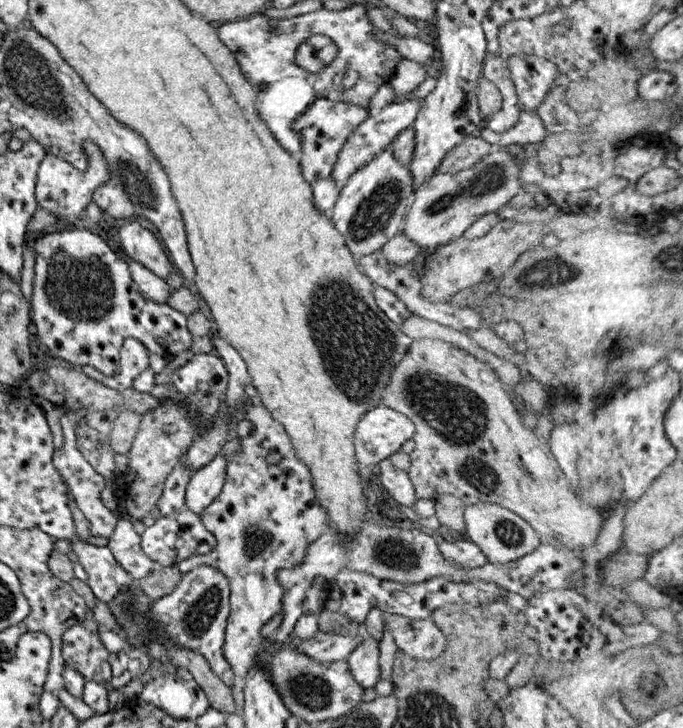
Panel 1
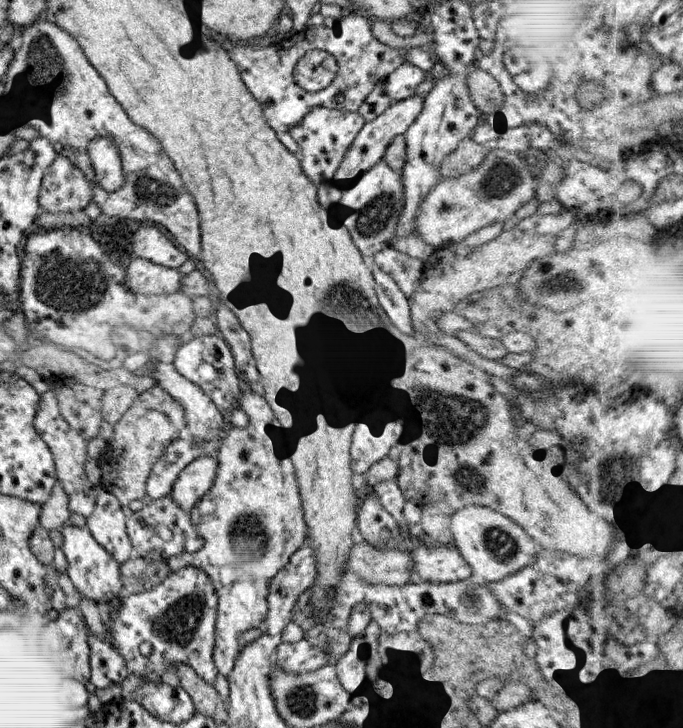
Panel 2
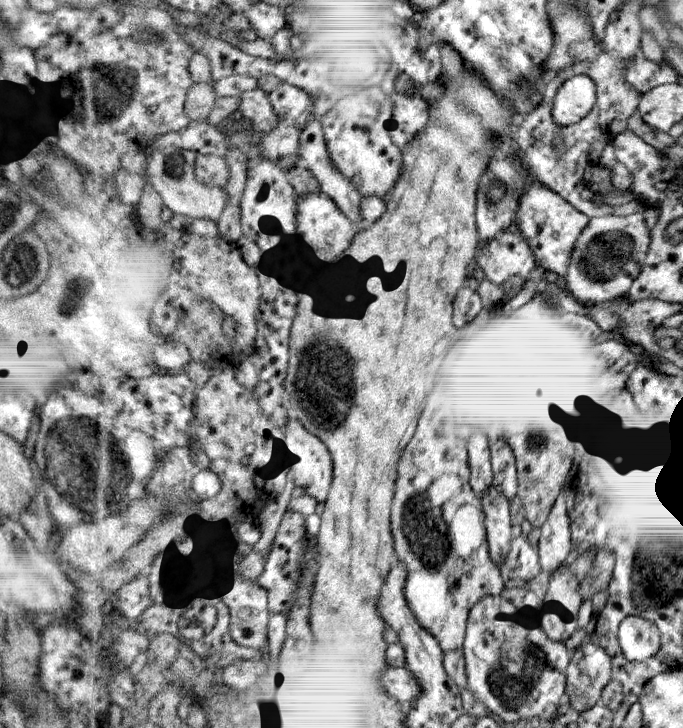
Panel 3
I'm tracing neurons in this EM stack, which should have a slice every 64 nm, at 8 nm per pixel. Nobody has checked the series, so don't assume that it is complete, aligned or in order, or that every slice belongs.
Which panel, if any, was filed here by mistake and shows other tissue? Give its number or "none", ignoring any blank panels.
none

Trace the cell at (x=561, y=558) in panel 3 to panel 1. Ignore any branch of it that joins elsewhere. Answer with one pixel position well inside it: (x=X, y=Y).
(x=124, y=543)

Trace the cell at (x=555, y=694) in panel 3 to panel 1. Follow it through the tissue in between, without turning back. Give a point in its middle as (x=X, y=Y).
(x=196, y=614)

